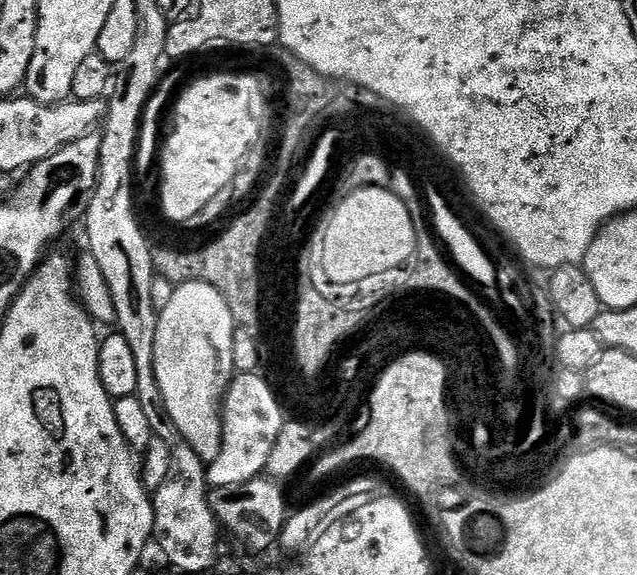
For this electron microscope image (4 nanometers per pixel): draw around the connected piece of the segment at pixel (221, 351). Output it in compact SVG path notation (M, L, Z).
M186 281L178 284L177 289L169 297L169 302L163 305L157 319L157 330L155 331L155 343L153 344L153 366L155 367L155 379L159 383L159 391L163 393L163 403L169 412L169 418L175 423L175 427L180 431L185 442L195 451L195 455L199 455L202 461L208 463L214 461L221 453L221 406L225 404L225 393L229 390L229 382L235 376L233 368L233 330L235 322L231 311L227 307L227 303L223 299L223 295L219 295L219 291L215 291L215 287L211 287L202 281Z

